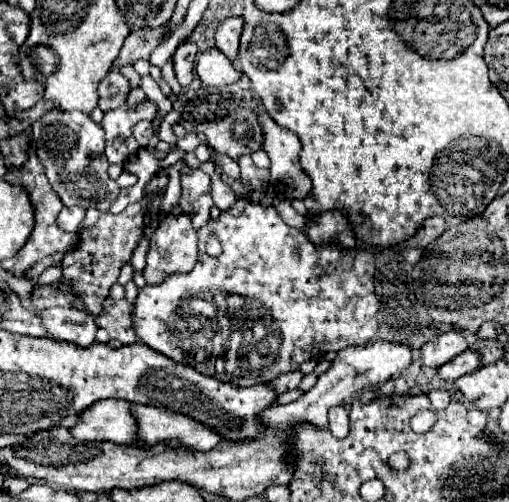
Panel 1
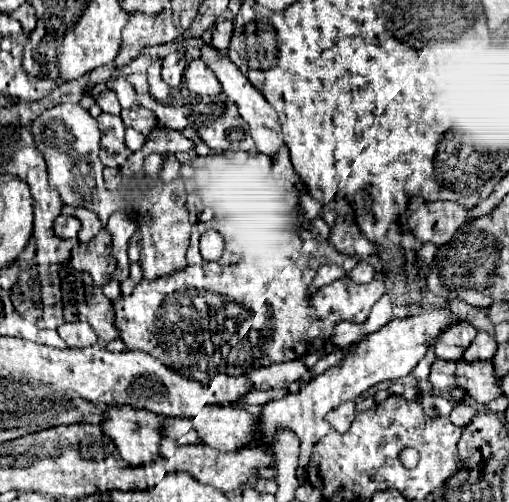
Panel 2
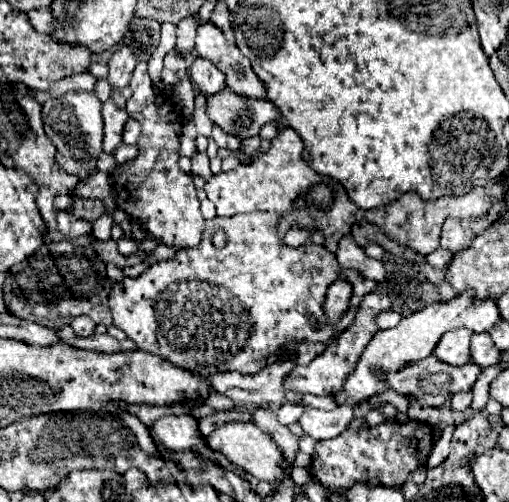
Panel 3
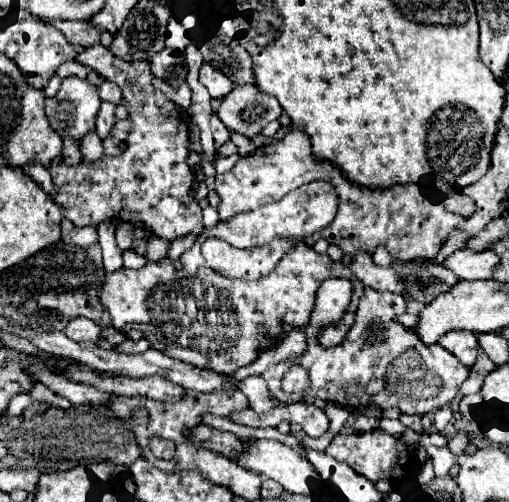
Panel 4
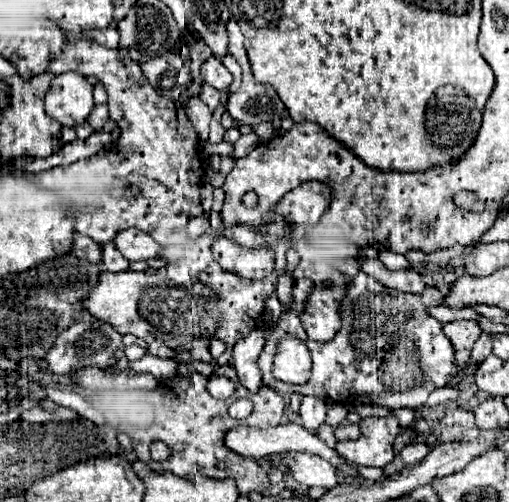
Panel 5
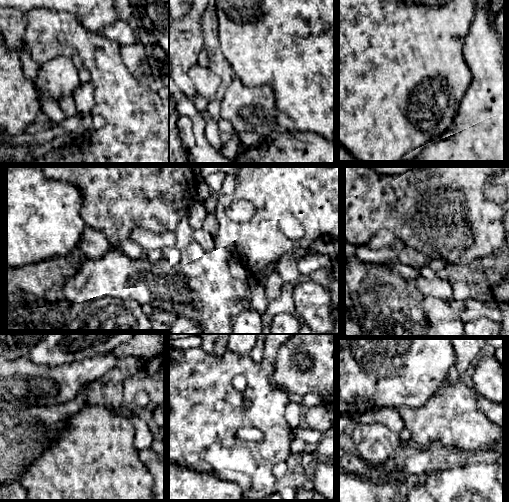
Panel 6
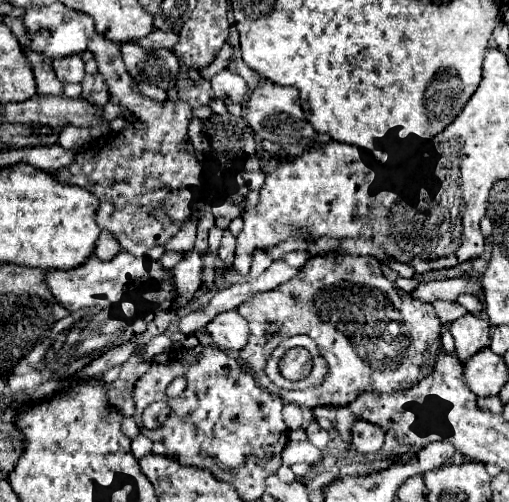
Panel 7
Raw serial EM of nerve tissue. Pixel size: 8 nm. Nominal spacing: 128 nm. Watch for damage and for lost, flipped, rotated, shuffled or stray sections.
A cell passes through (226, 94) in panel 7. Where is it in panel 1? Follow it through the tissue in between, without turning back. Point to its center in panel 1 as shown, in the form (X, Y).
(213, 69)

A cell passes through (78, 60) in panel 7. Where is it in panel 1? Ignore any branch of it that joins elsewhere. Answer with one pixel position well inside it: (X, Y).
(71, 147)

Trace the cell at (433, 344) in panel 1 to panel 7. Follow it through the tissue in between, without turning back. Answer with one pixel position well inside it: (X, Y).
(471, 333)

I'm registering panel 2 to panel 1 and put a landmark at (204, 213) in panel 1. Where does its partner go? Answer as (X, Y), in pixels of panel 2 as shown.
(199, 220)

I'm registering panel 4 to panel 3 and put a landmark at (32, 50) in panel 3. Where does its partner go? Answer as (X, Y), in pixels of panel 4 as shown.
(32, 50)

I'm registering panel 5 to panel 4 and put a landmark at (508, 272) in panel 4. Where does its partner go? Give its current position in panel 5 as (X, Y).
(508, 265)

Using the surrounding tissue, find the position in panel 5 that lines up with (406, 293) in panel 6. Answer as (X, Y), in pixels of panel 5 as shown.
(390, 290)

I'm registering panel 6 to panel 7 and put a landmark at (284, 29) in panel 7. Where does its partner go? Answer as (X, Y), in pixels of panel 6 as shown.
(267, 27)

